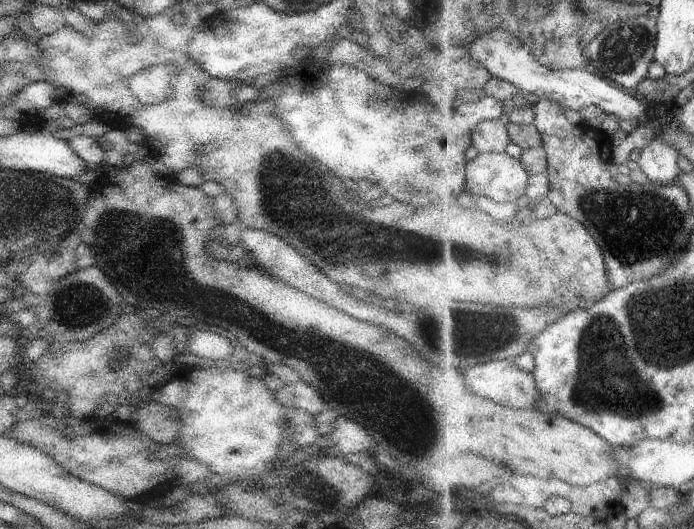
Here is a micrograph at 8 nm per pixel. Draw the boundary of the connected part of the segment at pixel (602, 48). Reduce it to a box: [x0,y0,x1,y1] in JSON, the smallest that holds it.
[586,15,658,92]

